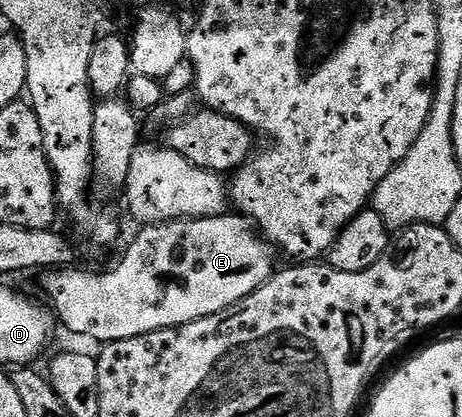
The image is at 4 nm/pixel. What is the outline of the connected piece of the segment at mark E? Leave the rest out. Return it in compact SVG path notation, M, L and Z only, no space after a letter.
M224 212L215 218L181 218L142 225L137 231L121 263L106 274L92 274L78 268L57 268L44 275L45 294L49 297L47 302L60 325L62 322L73 334L94 338L97 344L127 340L223 312L223 308L255 292L255 288L262 286L275 273L269 243L244 214Z

